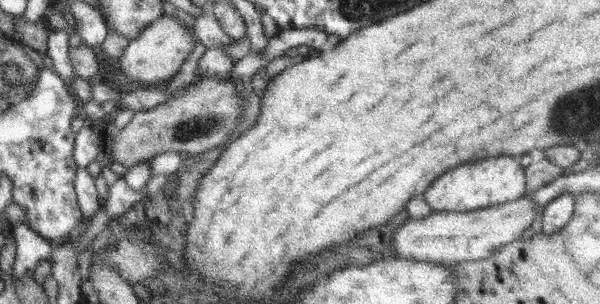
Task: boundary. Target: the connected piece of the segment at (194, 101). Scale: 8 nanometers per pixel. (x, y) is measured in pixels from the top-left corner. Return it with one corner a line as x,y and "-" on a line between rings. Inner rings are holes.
205,74
201,80
190,83
185,88
183,95
170,97
168,102
159,104
150,110
136,112
132,121
114,134
111,151
112,160
127,168
132,168
163,152
198,154
220,146
222,141
227,139
227,136
231,136
239,128
238,118
241,118
241,108
243,108
243,98
239,91
239,82
235,79

